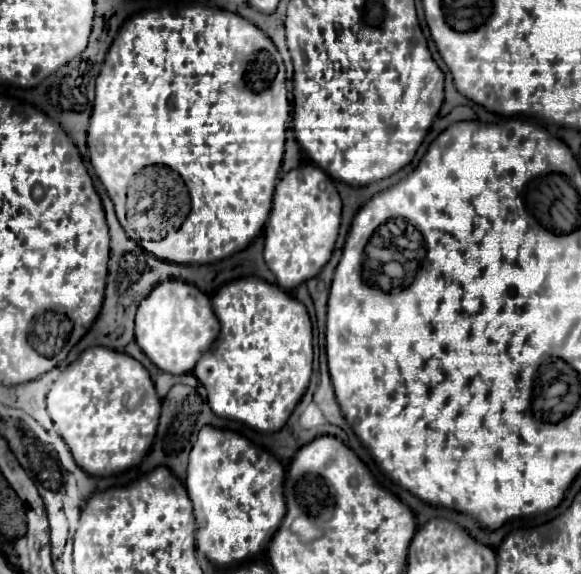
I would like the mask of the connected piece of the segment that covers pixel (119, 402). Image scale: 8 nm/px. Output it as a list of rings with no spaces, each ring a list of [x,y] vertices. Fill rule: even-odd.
[[[97,346],[97,348],[87,348],[67,370],[63,370],[61,372],[61,376],[55,380],[55,384],[53,384],[53,388],[51,388],[51,392],[47,394],[47,412],[49,412],[49,416],[51,416],[51,420],[54,422],[54,426],[57,427],[56,431],[50,431],[49,441],[48,443],[53,443],[52,445],[41,444],[47,452],[53,452],[55,456],[57,456],[57,452],[53,450],[62,450],[62,443],[64,442],[67,448],[70,450],[73,459],[77,462],[77,466],[79,468],[83,468],[87,474],[91,474],[91,476],[111,476],[111,474],[117,474],[117,472],[123,472],[123,470],[127,470],[127,468],[131,468],[131,466],[137,466],[141,460],[143,460],[143,456],[149,452],[149,448],[151,448],[151,442],[153,442],[153,438],[155,438],[155,432],[157,432],[157,424],[159,424],[159,412],[161,412],[161,400],[159,400],[159,396],[157,396],[157,392],[155,392],[155,386],[153,386],[153,382],[151,382],[151,376],[149,376],[149,372],[135,360],[135,358],[131,358],[131,356],[127,356],[127,354],[123,354],[123,352],[115,352],[115,350],[109,350],[109,348],[101,348],[101,346]]]

